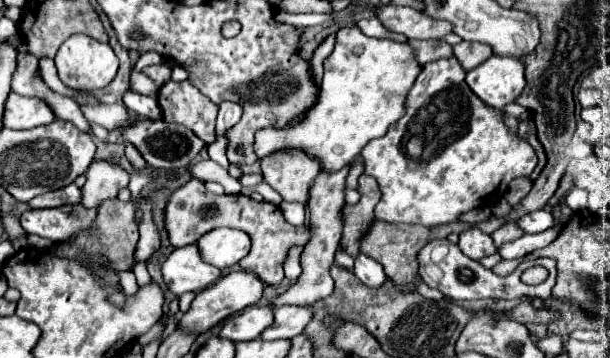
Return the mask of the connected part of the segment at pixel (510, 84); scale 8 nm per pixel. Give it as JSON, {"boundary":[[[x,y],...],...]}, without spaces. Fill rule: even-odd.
{"boundary":[[[492,55],[488,61],[468,71],[466,83],[486,105],[502,109],[514,103],[526,85],[524,65],[514,57]]]}

